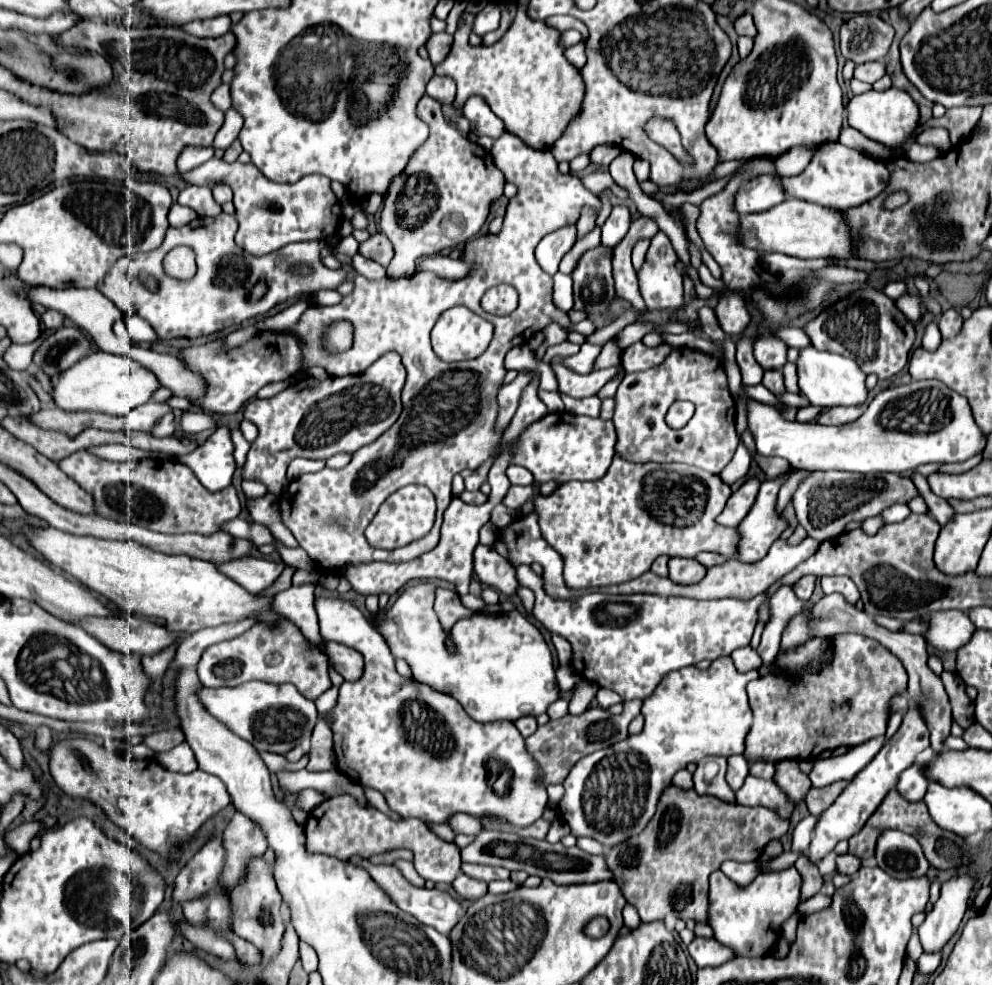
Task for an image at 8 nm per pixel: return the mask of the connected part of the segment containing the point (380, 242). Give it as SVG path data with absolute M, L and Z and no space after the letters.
M375 233L373 237L369 237L365 243L361 243L359 253L365 259L377 261L379 265L387 267L393 259L393 245L389 243L389 239L383 233Z

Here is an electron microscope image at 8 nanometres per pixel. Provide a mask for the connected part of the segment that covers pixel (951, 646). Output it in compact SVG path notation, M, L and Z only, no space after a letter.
M957 609L929 613L925 621L927 621L927 631L923 635L925 643L939 653L961 649L961 645L967 645L975 633L975 625L967 617L967 613Z

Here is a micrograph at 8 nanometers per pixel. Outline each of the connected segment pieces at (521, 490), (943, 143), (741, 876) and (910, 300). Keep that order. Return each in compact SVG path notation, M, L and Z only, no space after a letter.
M511 485L507 495L503 497L503 505L509 509L521 509L521 503L525 503L527 497L533 495L533 487L519 487L519 485Z
M941 127L923 131L921 135L917 135L915 141L921 145L933 145L937 149L949 149L949 133L947 129L941 129Z
M725 861L720 870L737 885L749 885L759 875L759 863L735 863Z
M905 293L897 299L897 307L911 319L911 321L917 321L917 313L921 313L921 297L919 295L913 295L913 293Z

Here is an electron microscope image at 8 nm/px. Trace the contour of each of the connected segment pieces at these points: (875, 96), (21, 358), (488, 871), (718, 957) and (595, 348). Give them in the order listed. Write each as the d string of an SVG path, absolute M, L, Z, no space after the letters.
M885 89L885 91L867 91L861 95L853 95L847 103L847 121L853 129L863 133L867 139L879 141L889 147L903 145L907 137L917 129L919 125L919 109L915 101L901 89Z
M39 337L35 343L29 343L29 345L9 345L5 349L5 353L1 355L1 359L5 359L5 363L9 363L11 369L21 369L25 371L29 365L31 365L31 359L33 359L33 351L37 349L39 341L43 341L43 337Z
M463 863L461 865L461 871L473 879L479 879L479 881L495 881L495 879L509 879L509 871L507 869L501 869L501 867L489 867L489 865L469 865L469 863Z
M695 937L687 949L697 967L717 967L735 957L735 953L729 947L717 943L715 939L705 939L705 937Z
M583 343L581 345L581 351L573 357L553 357L551 359L551 365L565 365L567 369L573 369L573 373L579 373L579 375L585 375L589 371L593 371L593 363L599 355L601 347L599 345L589 345L589 343Z

